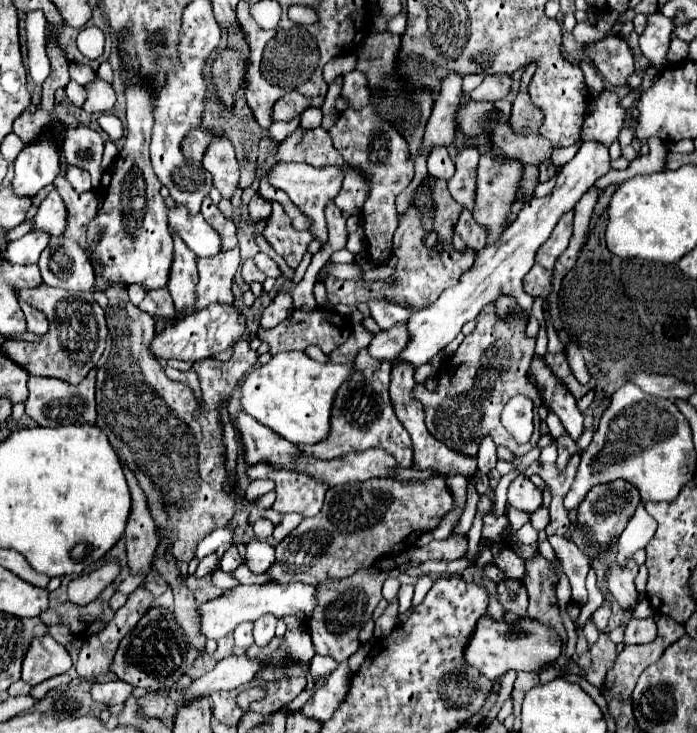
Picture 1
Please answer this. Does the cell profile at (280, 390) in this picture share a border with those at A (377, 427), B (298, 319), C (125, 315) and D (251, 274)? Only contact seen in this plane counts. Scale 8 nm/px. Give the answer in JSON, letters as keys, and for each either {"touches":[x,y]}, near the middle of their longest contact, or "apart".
{"A":{"touches":[330,410]},"B":{"touches":[289,350]},"C":{"touches":[248,372]},"D":"apart"}

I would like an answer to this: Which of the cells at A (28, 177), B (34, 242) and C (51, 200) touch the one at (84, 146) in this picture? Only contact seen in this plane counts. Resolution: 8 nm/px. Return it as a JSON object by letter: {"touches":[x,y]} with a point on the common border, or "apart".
{"A":{"touches":[62,140]},"B":"apart","C":"apart"}

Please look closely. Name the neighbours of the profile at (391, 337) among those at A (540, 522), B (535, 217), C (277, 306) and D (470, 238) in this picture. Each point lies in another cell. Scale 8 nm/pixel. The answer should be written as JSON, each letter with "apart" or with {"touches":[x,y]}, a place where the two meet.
{"A":"apart","B":{"touches":[408,342]},"C":"apart","D":"apart"}

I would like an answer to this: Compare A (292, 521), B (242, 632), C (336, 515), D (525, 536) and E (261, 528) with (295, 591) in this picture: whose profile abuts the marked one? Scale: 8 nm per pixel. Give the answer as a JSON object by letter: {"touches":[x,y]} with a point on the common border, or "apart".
{"A":"apart","B":{"touches":[242,622]},"C":{"touches":[295,582]},"D":"apart","E":"apart"}

